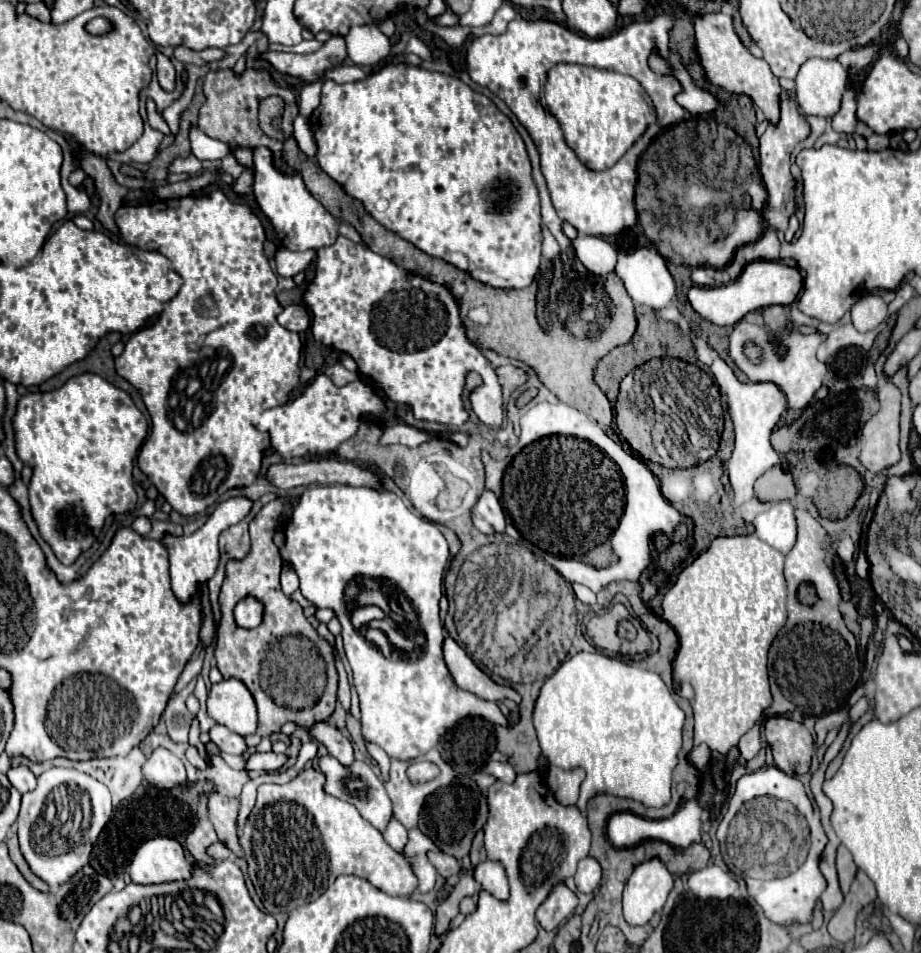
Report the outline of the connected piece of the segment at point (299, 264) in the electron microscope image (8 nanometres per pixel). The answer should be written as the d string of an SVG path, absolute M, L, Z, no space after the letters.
M280 246L276 250L274 262L276 262L276 272L284 278L292 278L294 274L306 270L310 266L310 262L314 260L314 250L306 250L306 252L292 252L284 246Z

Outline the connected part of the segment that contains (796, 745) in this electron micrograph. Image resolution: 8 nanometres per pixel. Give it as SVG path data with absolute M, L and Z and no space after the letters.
M774 716L766 720L764 736L778 768L796 776L808 772L814 740L804 724L786 716Z

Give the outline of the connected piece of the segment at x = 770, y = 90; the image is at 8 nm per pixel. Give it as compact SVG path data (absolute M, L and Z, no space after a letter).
M725 4L719 12L710 12L704 16L698 16L694 20L694 42L696 42L696 54L698 62L706 74L706 80L710 84L716 84L732 94L746 94L752 98L754 106L760 108L770 122L778 122L778 98L780 98L780 84L778 78L772 74L770 66L762 58L754 58L738 40L733 26L733 9L730 4Z

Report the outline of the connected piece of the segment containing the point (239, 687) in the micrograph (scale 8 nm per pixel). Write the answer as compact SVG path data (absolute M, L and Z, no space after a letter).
M238 678L212 684L208 694L208 714L240 736L256 732L256 702Z

